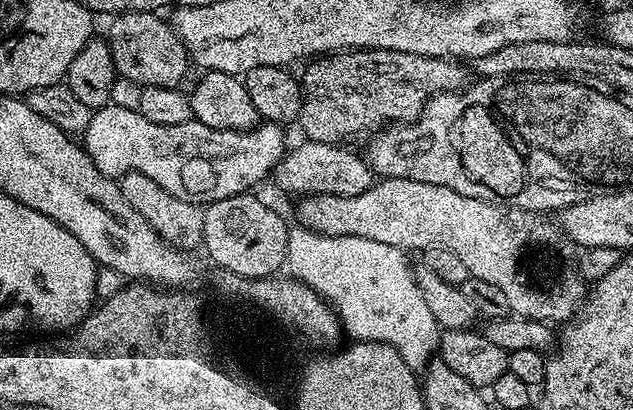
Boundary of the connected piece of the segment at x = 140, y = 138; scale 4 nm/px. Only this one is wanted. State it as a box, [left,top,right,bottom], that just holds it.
[81,103,289,206]

